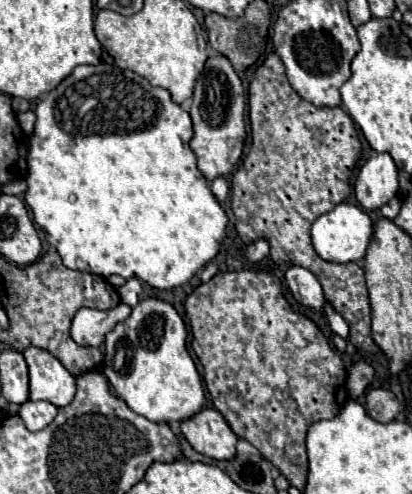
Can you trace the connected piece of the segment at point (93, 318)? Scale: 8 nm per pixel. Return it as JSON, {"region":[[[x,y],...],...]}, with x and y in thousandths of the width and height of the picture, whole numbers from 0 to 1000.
{"region":[[[291,613],[277,626],[238,630],[238,626],[194,626],[175,646],[170,678],[199,702],[243,702],[252,694],[252,678],[296,646],[316,638],[316,621]]]}

